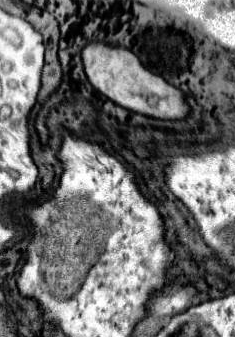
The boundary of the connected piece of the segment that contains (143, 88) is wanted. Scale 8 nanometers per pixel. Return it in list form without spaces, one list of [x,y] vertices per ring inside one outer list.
[[[91,43],[83,49],[83,65],[89,83],[109,97],[113,103],[133,111],[141,113],[145,117],[153,119],[165,119],[165,121],[181,121],[189,115],[189,105],[185,101],[185,93],[171,83],[167,83],[161,75],[151,73],[141,65],[137,55],[133,55],[129,49],[123,47],[111,47],[105,43]]]

